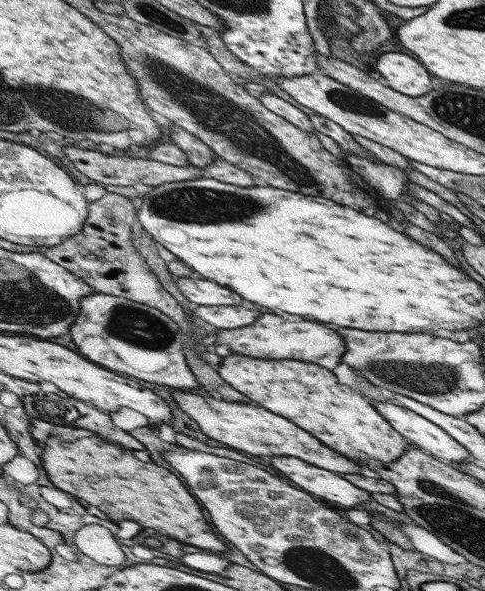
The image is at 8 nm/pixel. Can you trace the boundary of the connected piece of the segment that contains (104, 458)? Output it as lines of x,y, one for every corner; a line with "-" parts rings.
49,436
49,440
41,443
42,447
42,468
49,472
49,480
55,487
73,494
78,498
87,500
89,504
96,506
109,516
110,520
133,520
139,522
145,528
153,528
178,544
193,545
202,550
223,554
227,550
227,545
217,537
217,532
207,523
199,504
195,498
189,494
189,490
183,486
183,482
171,474
169,470
151,464
151,462
141,462
133,456
133,450
123,450
113,444
103,442
99,436
83,436
79,442
61,442
55,436

